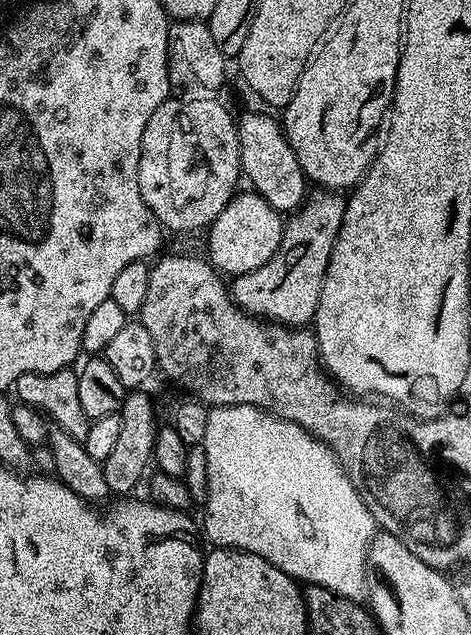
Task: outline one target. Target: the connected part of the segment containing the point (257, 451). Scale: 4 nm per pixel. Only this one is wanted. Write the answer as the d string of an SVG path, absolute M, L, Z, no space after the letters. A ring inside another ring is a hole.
M217 405L209 408L202 448L204 451L204 478L208 484L208 493L202 502L202 508L204 508L202 533L204 529L205 535L213 541L211 543L213 546L222 549L241 549L258 555L269 561L274 567L278 567L287 577L300 583L321 585L343 597L360 599L365 596L368 583L368 549L372 545L372 538L378 532L378 526L376 520L370 515L366 503L360 498L360 492L354 487L354 483L350 483L346 471L340 466L340 460L328 446L302 427L281 417L276 417L264 409L253 405Z

